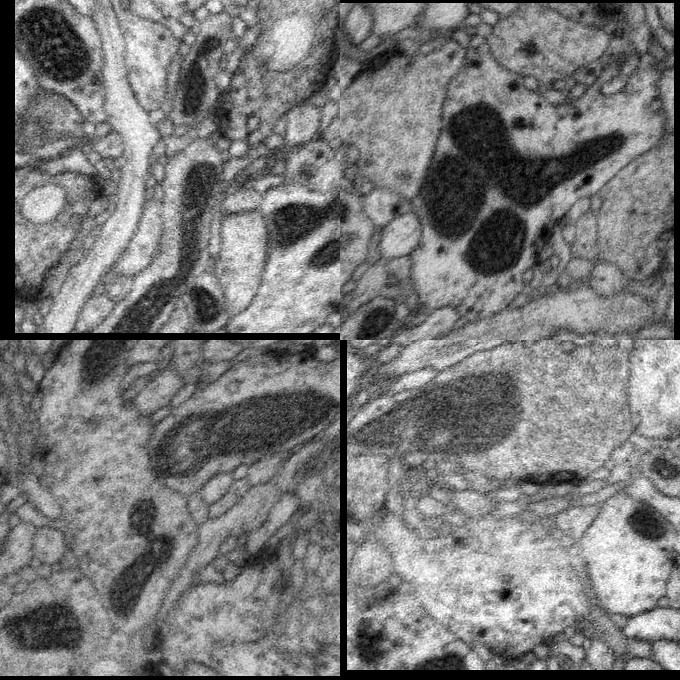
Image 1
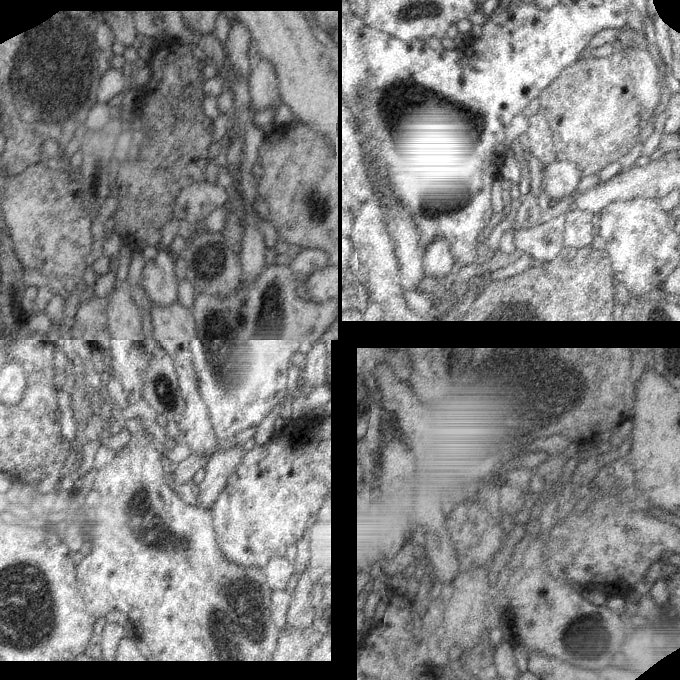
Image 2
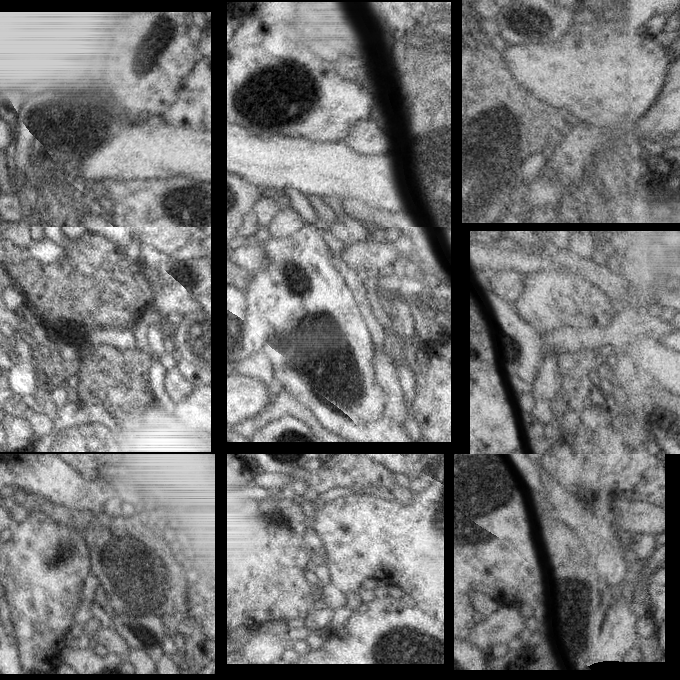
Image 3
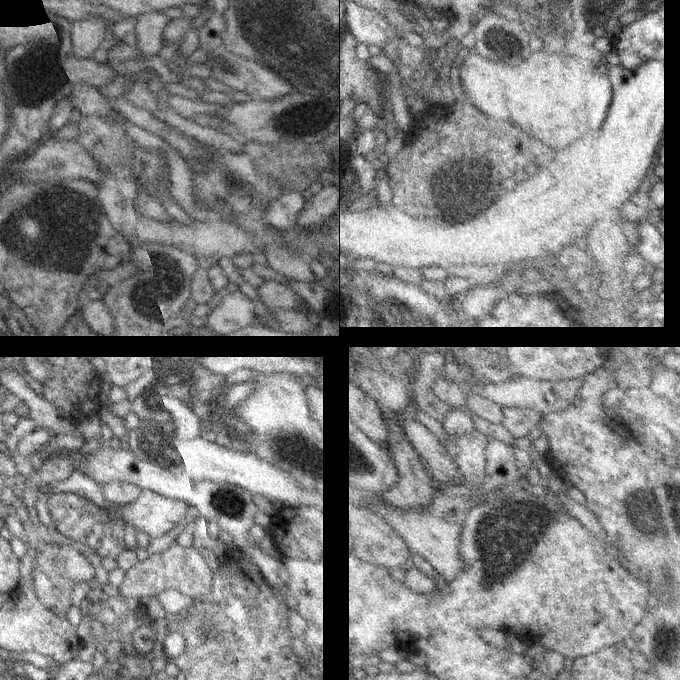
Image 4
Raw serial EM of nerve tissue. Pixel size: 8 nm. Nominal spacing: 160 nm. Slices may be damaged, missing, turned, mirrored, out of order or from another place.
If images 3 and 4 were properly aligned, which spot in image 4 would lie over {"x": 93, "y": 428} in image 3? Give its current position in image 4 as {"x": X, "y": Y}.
{"x": 63, "y": 553}

